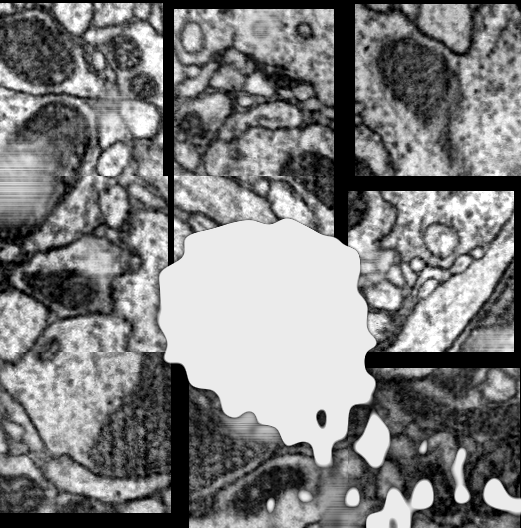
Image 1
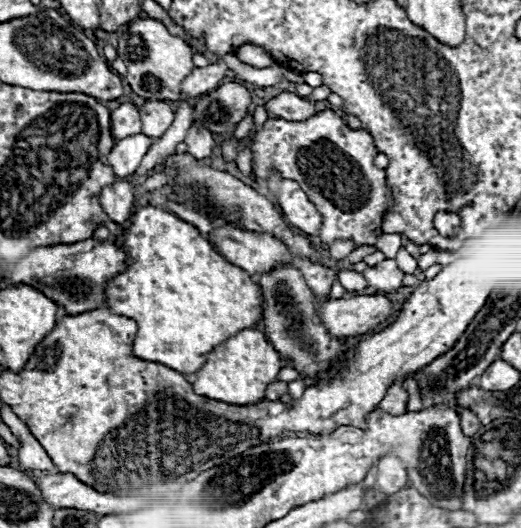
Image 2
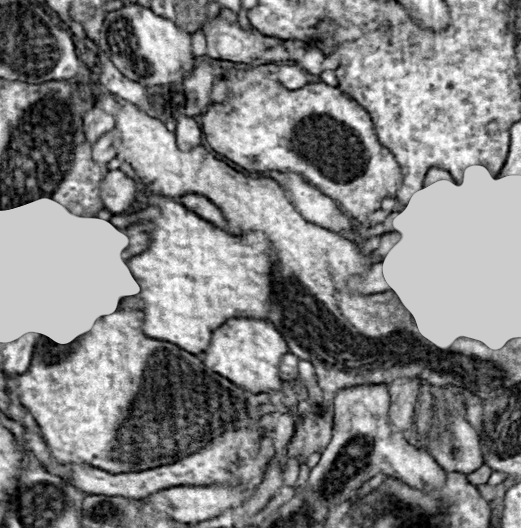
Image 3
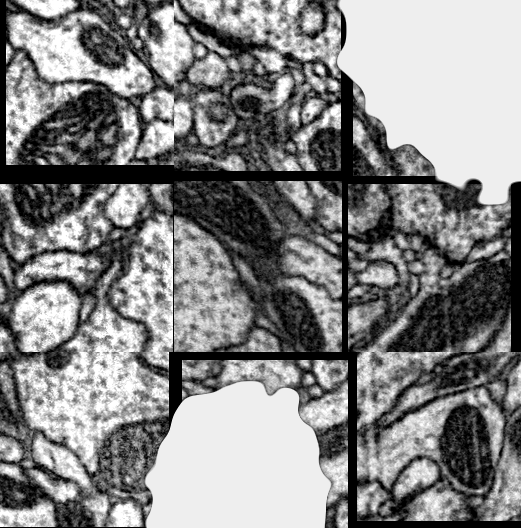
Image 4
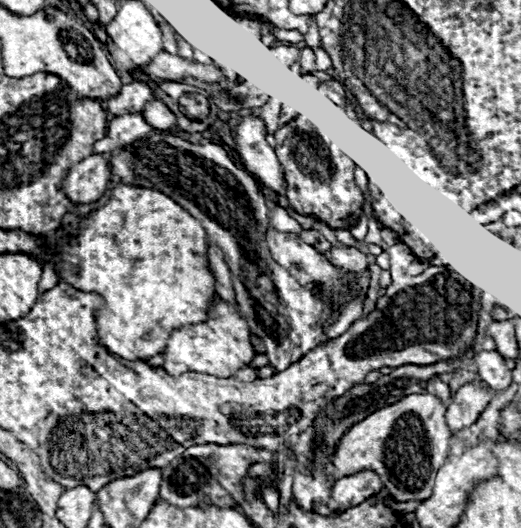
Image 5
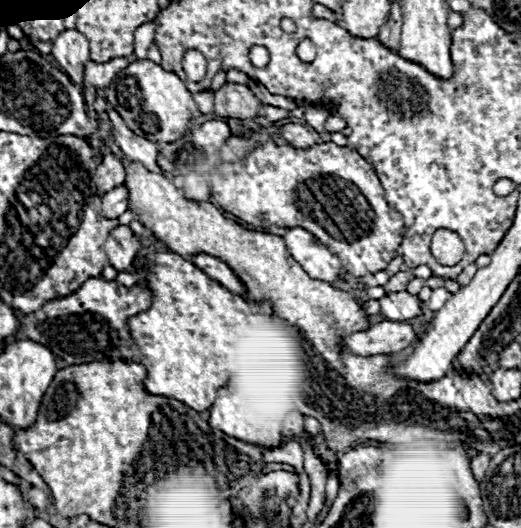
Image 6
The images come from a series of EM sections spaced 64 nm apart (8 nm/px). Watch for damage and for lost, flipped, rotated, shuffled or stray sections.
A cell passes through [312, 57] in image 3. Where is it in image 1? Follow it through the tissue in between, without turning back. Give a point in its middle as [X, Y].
[302, 91]

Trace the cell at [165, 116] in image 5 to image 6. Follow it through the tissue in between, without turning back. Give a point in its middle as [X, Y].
[137, 149]

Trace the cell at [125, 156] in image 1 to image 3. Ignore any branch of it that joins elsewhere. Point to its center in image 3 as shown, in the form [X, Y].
[102, 151]

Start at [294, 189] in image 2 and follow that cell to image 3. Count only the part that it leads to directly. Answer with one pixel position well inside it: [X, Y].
[321, 209]

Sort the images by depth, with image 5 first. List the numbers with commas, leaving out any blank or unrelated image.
5, 4, 2, 1, 6, 3

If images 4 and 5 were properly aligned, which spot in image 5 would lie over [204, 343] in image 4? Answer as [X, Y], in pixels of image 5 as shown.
[170, 322]

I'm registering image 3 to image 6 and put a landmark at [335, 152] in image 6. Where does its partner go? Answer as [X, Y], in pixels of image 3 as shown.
[327, 93]

